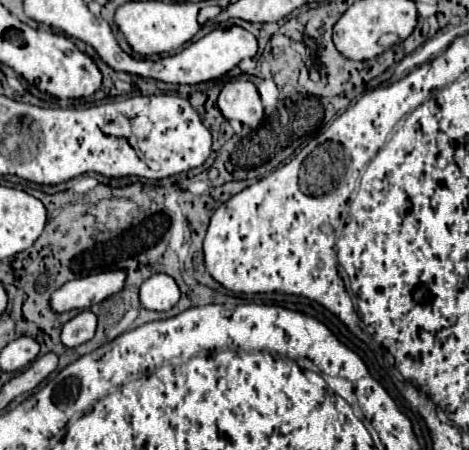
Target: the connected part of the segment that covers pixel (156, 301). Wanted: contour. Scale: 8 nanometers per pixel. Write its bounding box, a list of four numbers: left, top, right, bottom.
[140,274,180,310]

